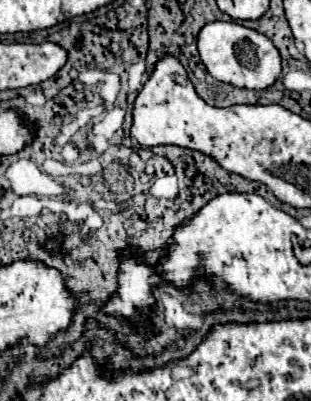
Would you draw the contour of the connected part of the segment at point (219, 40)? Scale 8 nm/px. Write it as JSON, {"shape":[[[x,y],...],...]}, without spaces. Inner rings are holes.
{"shape":[[[234,21],[208,23],[198,35],[198,51],[208,73],[222,83],[244,89],[268,89],[282,75],[282,57],[274,43],[266,35]]]}

